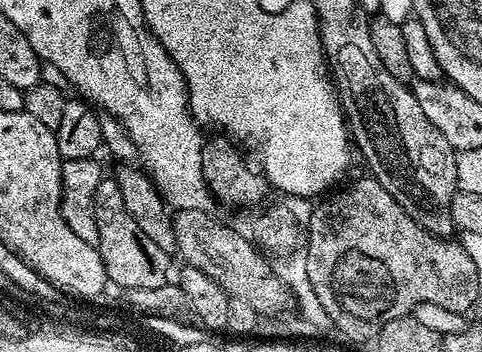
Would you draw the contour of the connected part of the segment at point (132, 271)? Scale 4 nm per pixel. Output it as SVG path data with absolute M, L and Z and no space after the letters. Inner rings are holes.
M104 177L96 189L94 197L94 216L96 217L97 248L104 261L107 280L128 289L158 289L168 283L166 261L168 255L140 231L136 221L129 216L124 199L115 180Z

